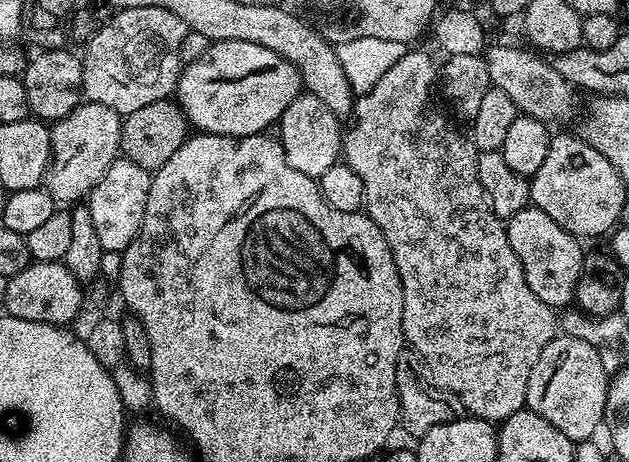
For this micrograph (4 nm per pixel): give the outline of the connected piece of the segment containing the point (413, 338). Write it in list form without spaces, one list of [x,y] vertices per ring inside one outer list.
[[[418,48],[407,49],[407,52],[404,56],[400,56],[400,60],[396,60],[396,64],[392,64],[392,68],[388,68],[388,72],[384,72],[384,76],[380,76],[380,81],[376,83],[376,88],[372,88],[368,94],[357,95],[354,99],[354,108],[352,111],[352,119],[354,118],[354,123],[351,126],[348,126],[348,129],[345,131],[343,140],[342,140],[342,152],[341,157],[344,159],[345,165],[348,165],[352,168],[352,172],[356,172],[356,176],[362,178],[362,183],[364,184],[364,196],[366,197],[366,205],[364,207],[365,213],[370,215],[375,224],[380,228],[380,232],[384,232],[384,240],[388,240],[390,245],[390,251],[392,256],[396,260],[396,268],[400,272],[400,284],[402,285],[402,291],[404,292],[404,320],[402,321],[402,337],[408,343],[409,349],[413,350],[419,358],[422,359],[426,364],[426,369],[428,371],[428,378],[431,383],[437,389],[446,390],[450,394],[455,394],[464,404],[464,408],[475,418],[483,418],[486,422],[493,422],[495,424],[501,424],[506,421],[508,416],[512,416],[516,412],[520,412],[526,406],[526,393],[528,392],[528,376],[532,376],[532,368],[536,365],[536,360],[540,360],[540,352],[544,352],[544,348],[548,348],[550,341],[556,337],[556,331],[559,329],[560,322],[556,317],[555,307],[544,304],[544,300],[540,300],[540,296],[536,296],[536,292],[532,292],[532,288],[528,288],[528,280],[524,276],[524,268],[520,264],[520,260],[516,256],[516,252],[512,252],[512,244],[508,240],[506,235],[506,222],[503,219],[500,219],[496,216],[496,212],[493,208],[490,207],[490,201],[488,196],[484,192],[484,188],[480,184],[478,179],[478,155],[479,151],[474,147],[473,141],[469,137],[466,138],[445,118],[444,115],[438,111],[438,106],[434,103],[434,90],[430,85],[434,81],[436,83],[440,78],[440,66],[439,63],[434,63],[434,58],[430,54],[425,54],[422,50],[416,50]]]

